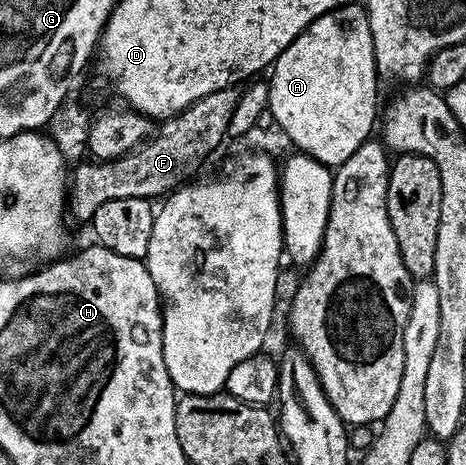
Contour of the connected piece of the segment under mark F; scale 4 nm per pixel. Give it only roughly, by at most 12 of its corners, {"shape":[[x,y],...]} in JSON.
{"shape":[[240,89],[161,120],[113,161],[73,168],[71,216],[110,199],[160,199],[223,141]]}

